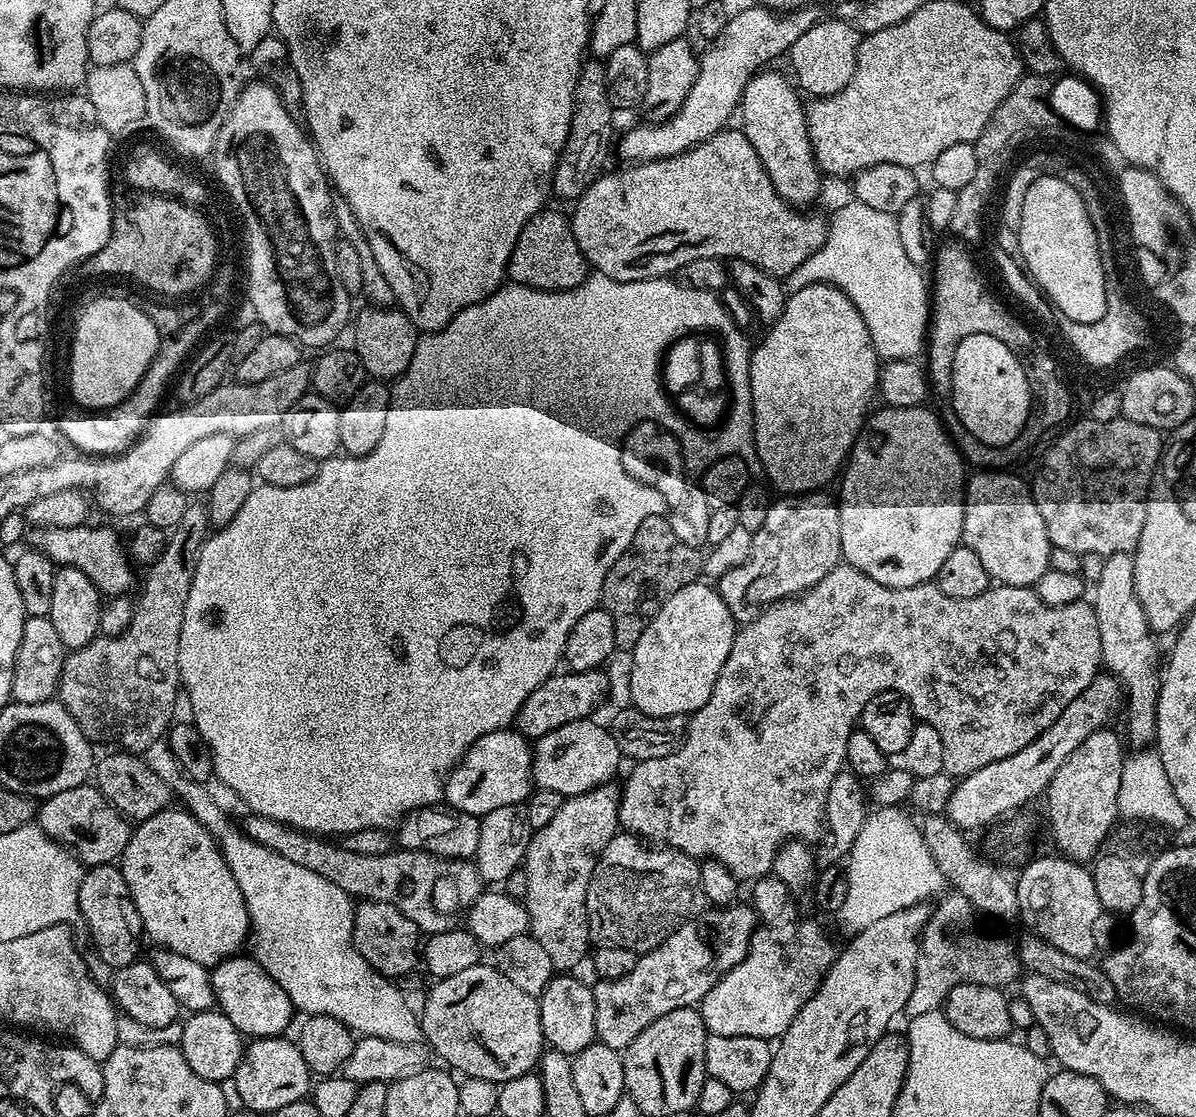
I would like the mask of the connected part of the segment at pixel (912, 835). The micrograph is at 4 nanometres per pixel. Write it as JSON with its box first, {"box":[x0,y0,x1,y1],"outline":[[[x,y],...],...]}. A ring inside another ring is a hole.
{"box":[838,807,942,934],"outline":[[[877,807],[868,817],[868,821],[862,826],[858,838],[852,843],[852,850],[846,857],[846,898],[838,911],[840,928],[847,934],[855,934],[866,930],[873,922],[878,922],[887,915],[897,913],[898,910],[906,910],[906,906],[925,903],[928,897],[939,890],[942,877],[938,866],[934,866],[932,855],[920,839],[917,825],[908,821],[908,816],[899,807]]]}

